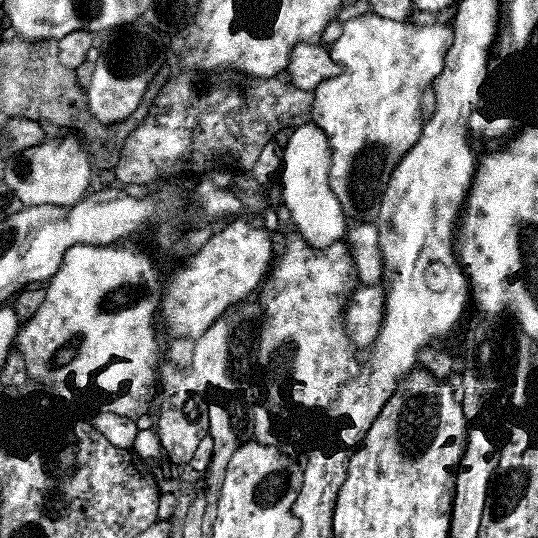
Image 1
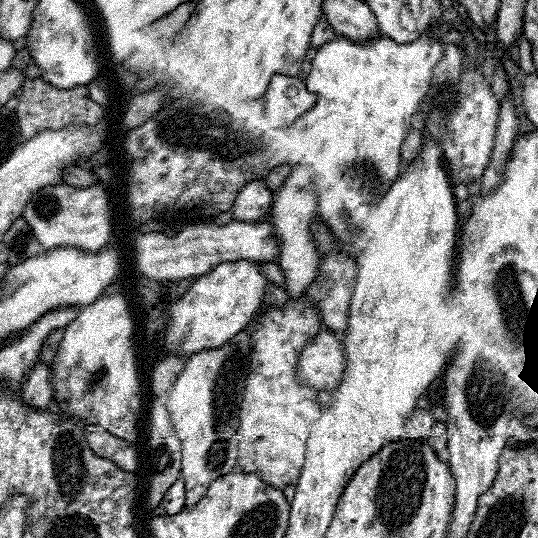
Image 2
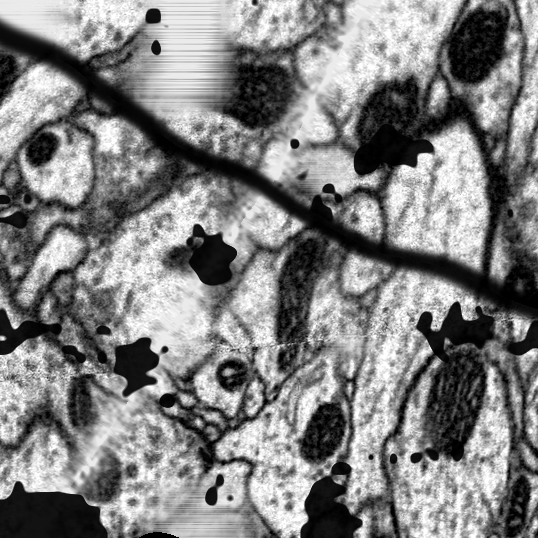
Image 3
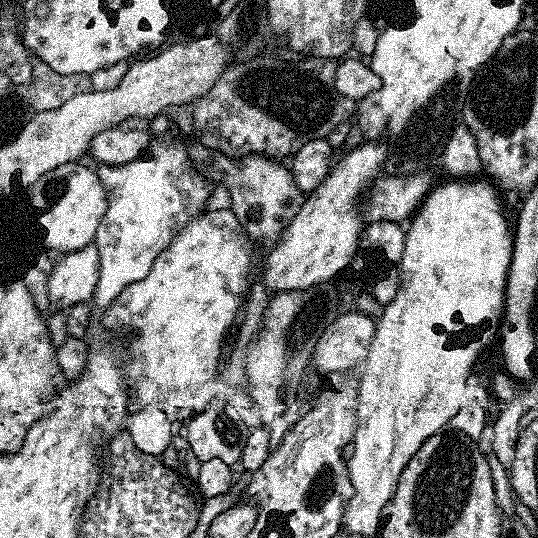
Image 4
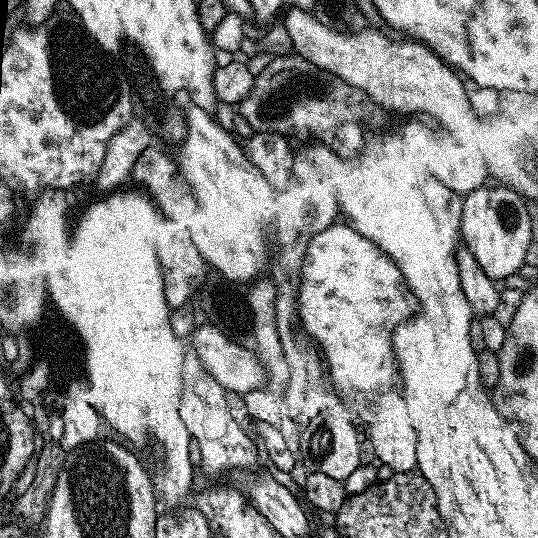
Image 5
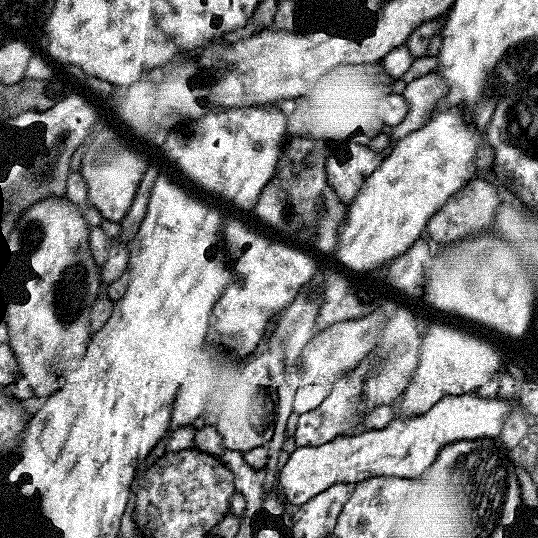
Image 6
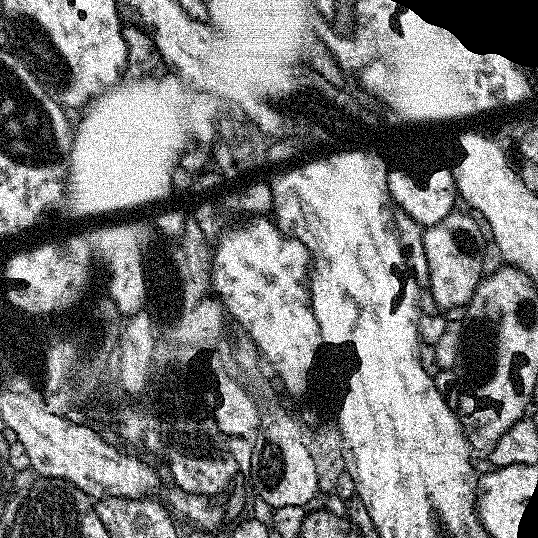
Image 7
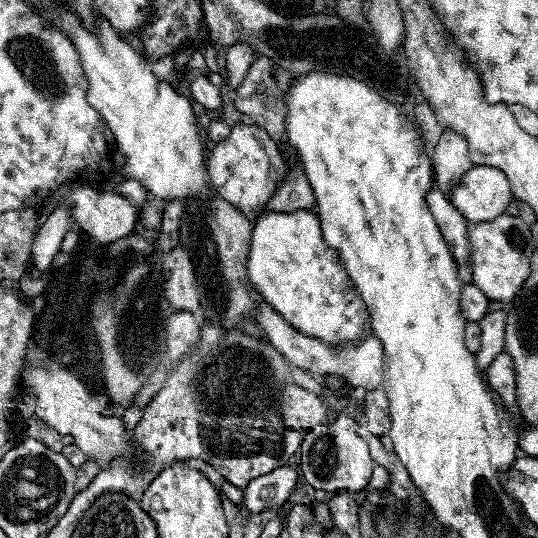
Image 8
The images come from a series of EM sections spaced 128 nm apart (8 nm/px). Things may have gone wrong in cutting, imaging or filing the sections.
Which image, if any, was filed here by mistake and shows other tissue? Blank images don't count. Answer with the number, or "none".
none

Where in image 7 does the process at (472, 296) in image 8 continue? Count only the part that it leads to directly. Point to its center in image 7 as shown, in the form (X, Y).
(431, 328)

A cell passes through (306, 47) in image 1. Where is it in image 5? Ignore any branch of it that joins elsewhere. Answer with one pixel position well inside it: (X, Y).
(233, 83)

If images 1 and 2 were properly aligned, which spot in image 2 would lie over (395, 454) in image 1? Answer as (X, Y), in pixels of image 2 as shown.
(381, 500)

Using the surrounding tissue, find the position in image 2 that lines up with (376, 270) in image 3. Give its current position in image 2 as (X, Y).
(313, 376)

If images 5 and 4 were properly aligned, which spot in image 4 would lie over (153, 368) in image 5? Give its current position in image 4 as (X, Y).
(398, 369)

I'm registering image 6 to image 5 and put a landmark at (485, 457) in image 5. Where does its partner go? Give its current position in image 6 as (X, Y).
(92, 412)

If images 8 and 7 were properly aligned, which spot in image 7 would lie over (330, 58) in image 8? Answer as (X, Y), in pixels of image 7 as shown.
(295, 103)

